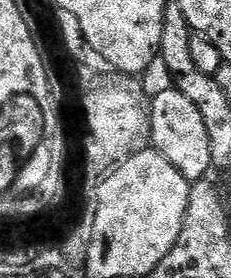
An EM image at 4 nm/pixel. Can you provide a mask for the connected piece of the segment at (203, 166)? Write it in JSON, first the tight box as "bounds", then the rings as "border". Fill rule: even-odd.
{"bounds":[150,89,213,184],"border":[[[171,89],[162,92],[150,99],[151,104],[151,146],[161,152],[161,156],[165,156],[165,160],[169,160],[169,164],[173,164],[173,168],[177,168],[177,172],[181,172],[181,176],[185,176],[187,181],[194,184],[208,177],[207,173],[212,173],[213,167],[213,148],[209,136],[209,128],[205,126],[205,116],[199,111],[199,106],[193,104],[193,100],[189,100],[189,96],[185,96],[179,90]]]}

